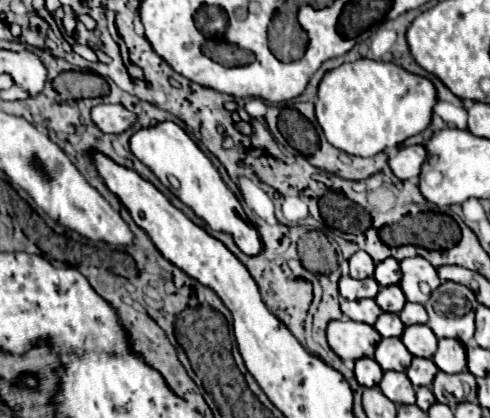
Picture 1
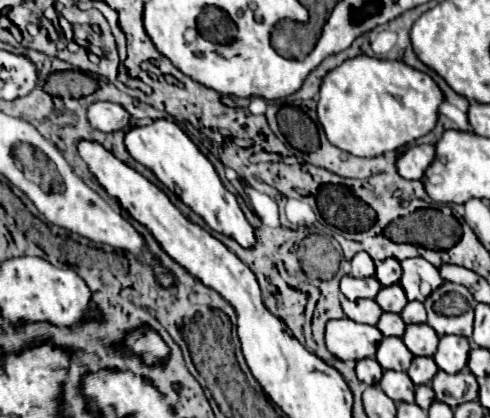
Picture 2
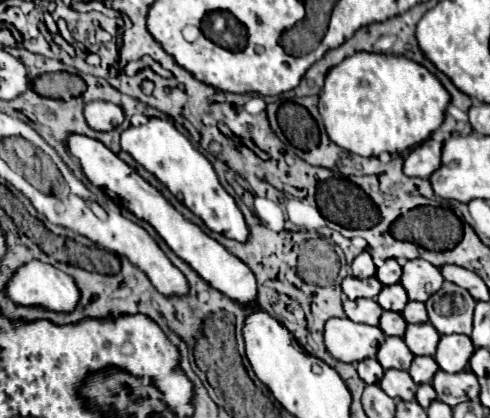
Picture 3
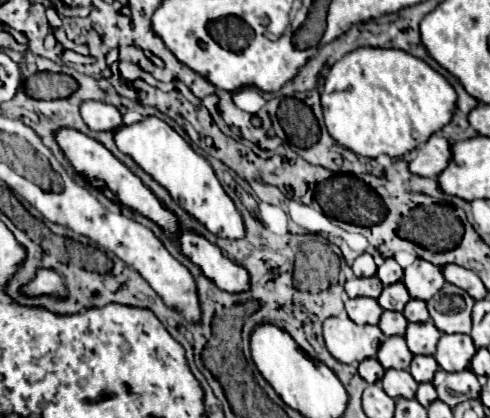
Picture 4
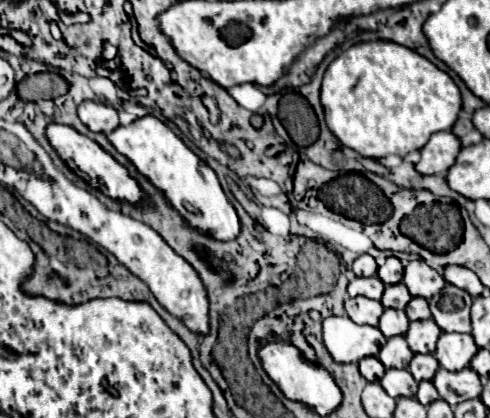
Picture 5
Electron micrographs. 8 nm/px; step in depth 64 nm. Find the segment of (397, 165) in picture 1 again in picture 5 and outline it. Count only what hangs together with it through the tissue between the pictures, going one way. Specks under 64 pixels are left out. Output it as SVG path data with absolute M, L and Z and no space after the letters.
M436 132L430 136L430 142L420 150L420 160L416 162L416 172L426 176L444 176L446 170L454 164L460 152L460 140L448 132Z

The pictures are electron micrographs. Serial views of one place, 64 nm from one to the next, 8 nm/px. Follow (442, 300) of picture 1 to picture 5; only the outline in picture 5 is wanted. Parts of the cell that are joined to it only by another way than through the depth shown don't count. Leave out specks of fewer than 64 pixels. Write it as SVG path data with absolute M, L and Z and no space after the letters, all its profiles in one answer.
M446 284L436 296L428 300L434 322L444 332L470 332L470 306L468 292Z

